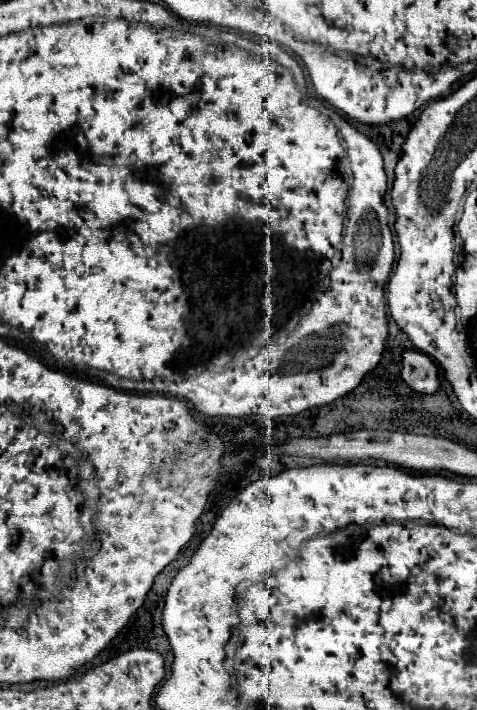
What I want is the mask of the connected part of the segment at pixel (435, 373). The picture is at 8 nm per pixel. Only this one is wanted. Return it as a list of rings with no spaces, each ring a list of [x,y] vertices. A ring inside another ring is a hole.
[[[403,350],[401,354],[401,378],[407,386],[411,386],[415,392],[431,394],[439,390],[439,370],[433,364],[433,360],[415,350]]]

